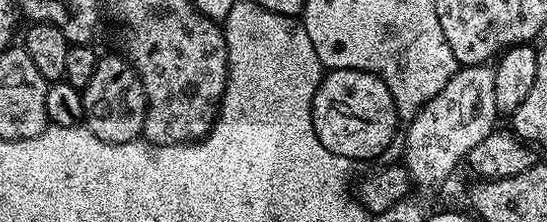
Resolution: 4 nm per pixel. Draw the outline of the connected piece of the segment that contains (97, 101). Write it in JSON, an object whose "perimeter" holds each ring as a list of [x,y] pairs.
{"perimeter":[[[123,54],[97,58],[94,77],[82,88],[84,96],[84,123],[102,141],[125,143],[141,138],[144,118],[148,112],[146,93],[142,89],[140,74],[133,69]]]}

